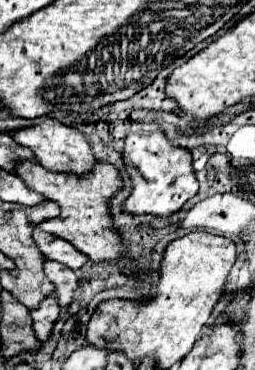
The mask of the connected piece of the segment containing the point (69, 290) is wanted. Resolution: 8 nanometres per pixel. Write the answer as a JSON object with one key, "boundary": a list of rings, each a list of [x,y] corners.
{"boundary":[[[53,260],[45,262],[45,276],[55,284],[55,294],[59,304],[63,304],[63,308],[67,308],[73,300],[73,292],[79,286],[79,276],[65,268],[63,264],[57,264]]]}

